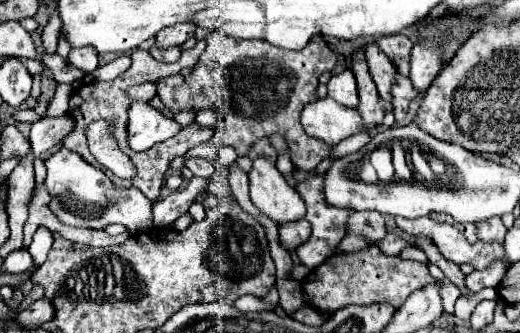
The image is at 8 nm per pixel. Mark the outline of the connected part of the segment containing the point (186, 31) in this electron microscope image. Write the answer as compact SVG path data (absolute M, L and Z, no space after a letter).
M190 21L176 23L172 27L164 27L156 33L156 45L158 47L170 47L170 45L182 45L186 39L194 37L196 27Z

